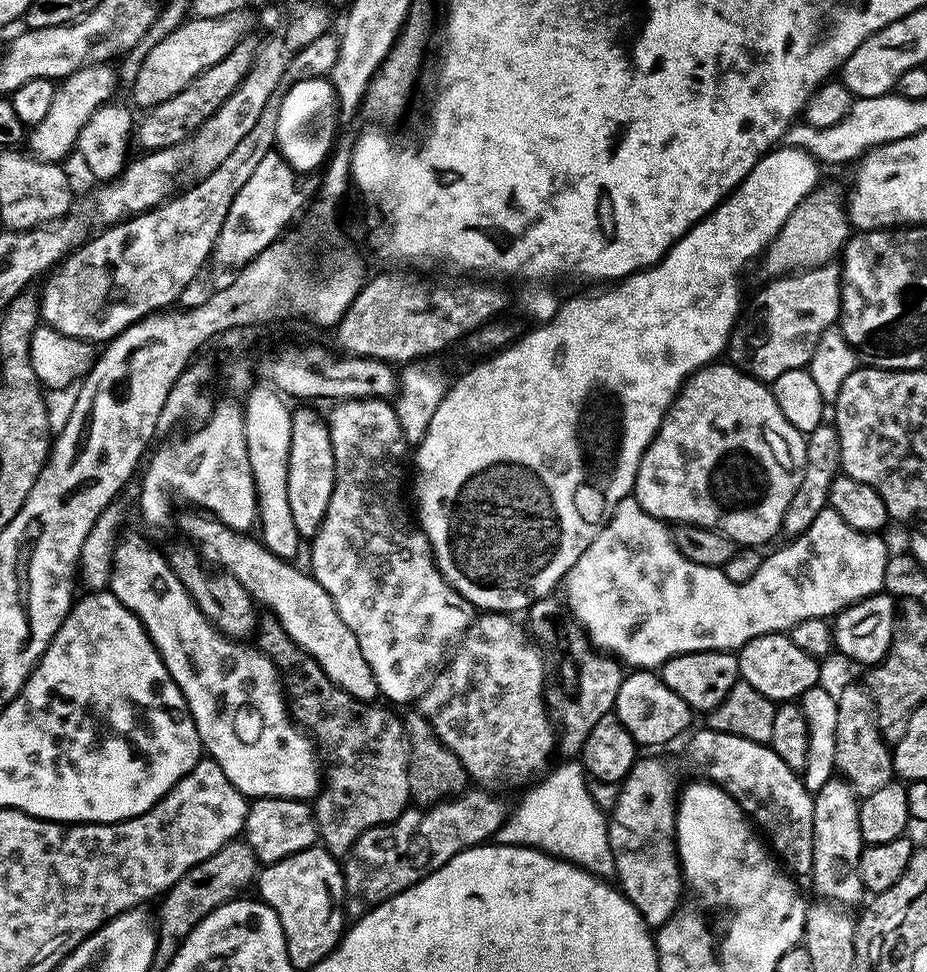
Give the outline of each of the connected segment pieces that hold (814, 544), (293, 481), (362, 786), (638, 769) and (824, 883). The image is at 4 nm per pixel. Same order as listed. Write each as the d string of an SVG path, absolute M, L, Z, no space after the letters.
M629 498L618 502L618 506L608 517L608 523L601 527L599 534L594 538L594 542L590 542L590 546L586 546L586 550L578 558L578 562L574 562L574 566L564 577L562 592L564 588L565 597L563 596L563 599L566 601L566 608L572 611L574 618L572 620L584 629L592 644L601 653L607 653L609 656L615 657L620 664L632 670L656 670L659 669L660 665L665 664L669 658L678 654L686 654L687 652L736 652L742 646L746 646L746 642L750 642L762 634L787 633L795 624L803 620L809 620L810 618L823 620L835 617L836 613L841 612L843 608L849 608L851 604L856 604L859 600L865 600L867 596L877 595L884 586L884 571L890 555L890 549L884 545L884 538L880 534L854 530L831 506L826 506L820 511L818 518L814 518L814 522L810 522L810 526L801 536L789 539L784 542L788 544L782 545L777 552L772 552L769 556L768 554L765 555L761 559L757 573L752 578L741 584L735 584L721 569L702 566L687 560L676 549L669 525L665 521L655 520L650 514L646 514L635 498Z
M300 406L300 409L296 408L292 412L293 432L289 448L288 490L291 517L294 518L295 529L302 538L315 536L322 526L336 481L334 446L330 442L328 421L312 408L315 407Z
M264 614L259 617L258 627L254 637L255 643L261 652L269 657L276 664L277 670L280 672L280 678L284 685L284 694L288 701L288 710L292 714L293 720L301 729L306 730L307 735L311 737L316 745L317 753L323 764L322 787L314 797L314 815L316 818L316 831L318 833L319 843L330 853L331 856L343 858L354 846L354 842L358 842L358 838L362 838L362 834L366 834L366 830L371 828L380 828L383 824L389 824L391 820L397 820L404 813L404 809L410 804L410 778L408 777L408 742L404 739L404 722L399 715L395 716L391 712L393 709L379 708L379 703L359 700L352 697L346 690L340 689L334 681L331 680L324 672L322 666L306 653L294 641L287 636L286 630L283 629L275 616Z
M656 756L637 759L628 775L619 785L620 793L616 796L616 805L610 808L608 833L610 834L610 850L614 850L616 863L615 879L625 898L639 910L648 927L656 930L665 924L680 906L682 899L682 873L680 858L676 854L676 806L678 803L678 787L672 768L664 760Z
M843 778L827 780L812 798L814 810L814 862L810 881L816 887L815 895L833 904L853 906L866 896L860 877L860 855L865 842L860 829L860 801L852 785Z

